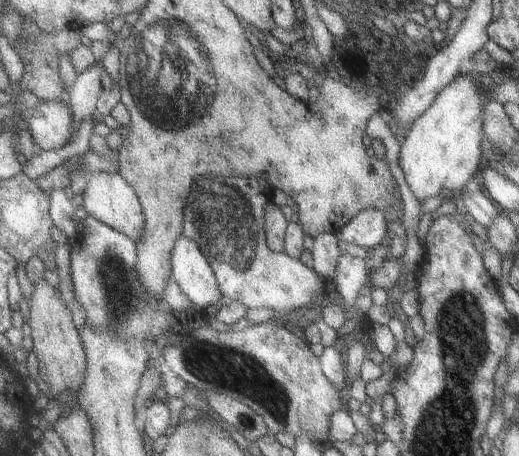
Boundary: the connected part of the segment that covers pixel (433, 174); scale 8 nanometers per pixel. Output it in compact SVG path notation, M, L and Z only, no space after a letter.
M459 74L436 96L432 105L412 122L401 142L399 166L404 181L412 195L420 202L428 198L454 195L476 175L483 155L480 142L483 137L483 105L489 100L481 91L479 82L473 82L474 76Z

